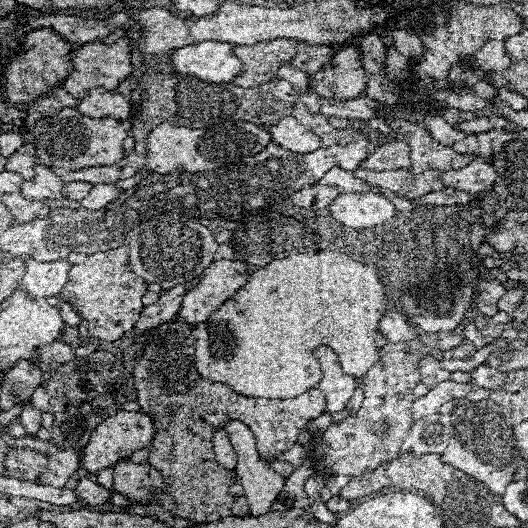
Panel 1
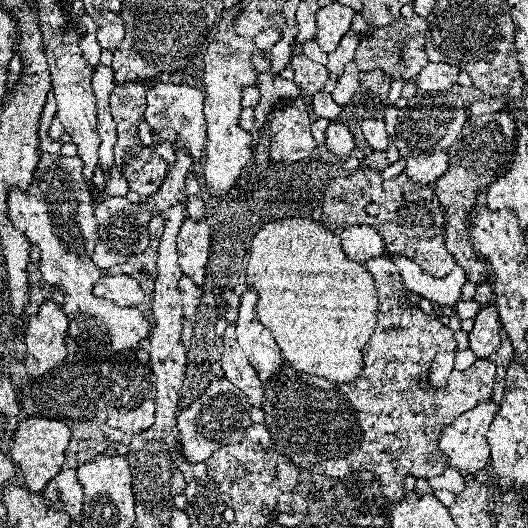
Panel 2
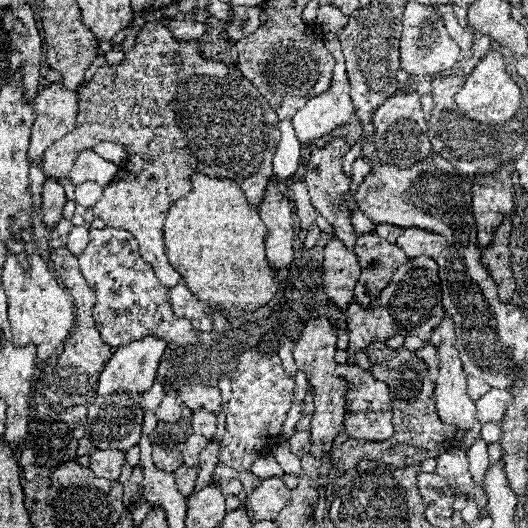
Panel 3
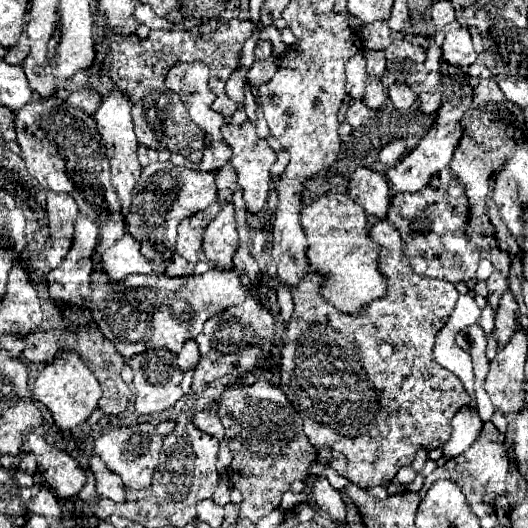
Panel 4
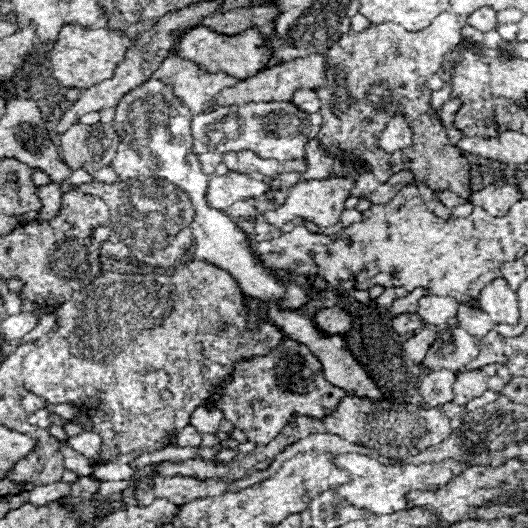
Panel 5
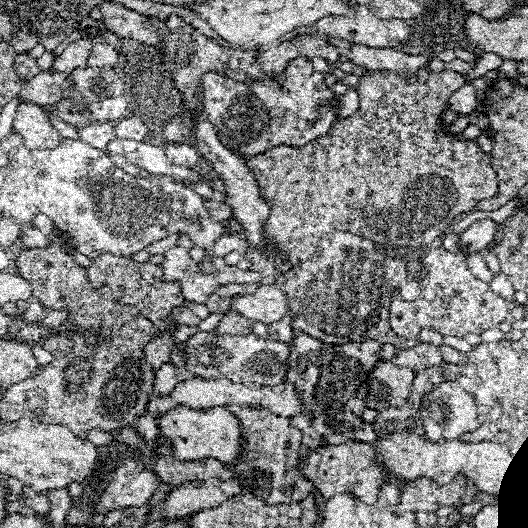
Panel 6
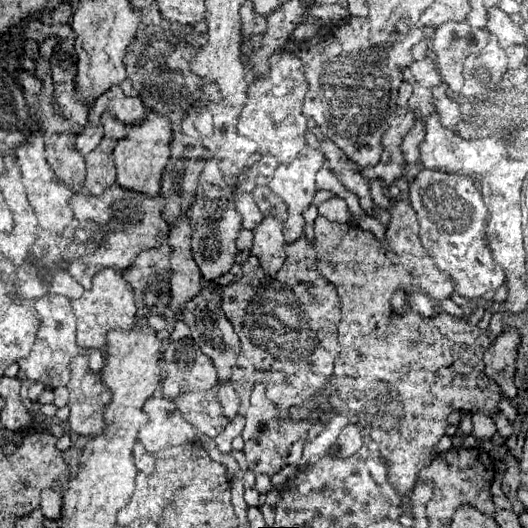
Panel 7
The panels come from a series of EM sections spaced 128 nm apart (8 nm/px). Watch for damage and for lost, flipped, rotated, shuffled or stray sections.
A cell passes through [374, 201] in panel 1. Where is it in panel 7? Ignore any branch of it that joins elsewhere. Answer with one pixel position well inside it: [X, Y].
[269, 243]

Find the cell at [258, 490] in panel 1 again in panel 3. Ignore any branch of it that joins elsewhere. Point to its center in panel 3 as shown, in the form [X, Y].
[89, 166]

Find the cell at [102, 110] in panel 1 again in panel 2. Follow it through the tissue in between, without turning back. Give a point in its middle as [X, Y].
[64, 493]

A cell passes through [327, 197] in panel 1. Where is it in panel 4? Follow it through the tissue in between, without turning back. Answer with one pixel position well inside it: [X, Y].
[237, 343]

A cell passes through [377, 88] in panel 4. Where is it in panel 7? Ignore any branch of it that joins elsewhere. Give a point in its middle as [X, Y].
[450, 115]

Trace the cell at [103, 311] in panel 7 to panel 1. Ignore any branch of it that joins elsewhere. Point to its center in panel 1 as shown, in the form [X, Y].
[95, 66]

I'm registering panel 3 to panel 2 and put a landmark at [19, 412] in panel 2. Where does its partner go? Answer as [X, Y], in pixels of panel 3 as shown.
[513, 121]

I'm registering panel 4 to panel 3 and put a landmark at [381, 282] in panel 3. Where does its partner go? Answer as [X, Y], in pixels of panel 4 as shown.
[183, 215]

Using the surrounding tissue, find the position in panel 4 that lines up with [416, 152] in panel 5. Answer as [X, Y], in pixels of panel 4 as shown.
[214, 69]

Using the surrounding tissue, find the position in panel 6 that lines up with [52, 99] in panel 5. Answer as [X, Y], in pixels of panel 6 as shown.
[403, 439]

